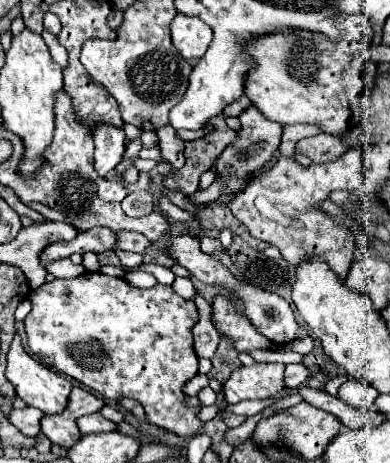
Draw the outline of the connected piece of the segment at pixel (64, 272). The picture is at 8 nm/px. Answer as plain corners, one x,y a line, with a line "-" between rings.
69,258
67,260
61,260
61,262
55,262
49,266
49,272
55,276
55,278
73,278
75,274
85,274
85,268
83,266
75,266

